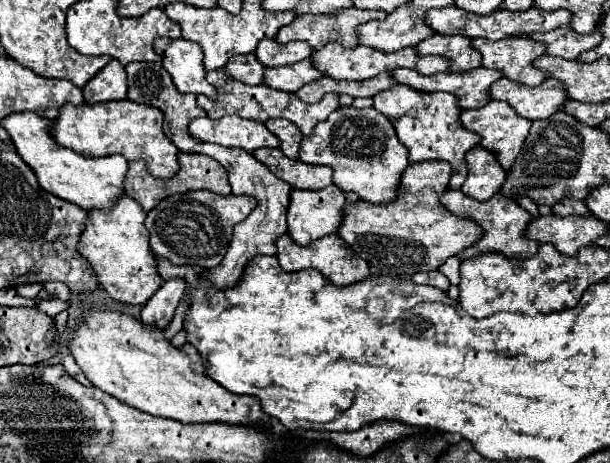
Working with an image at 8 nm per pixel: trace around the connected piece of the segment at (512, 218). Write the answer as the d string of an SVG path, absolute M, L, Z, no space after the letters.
M447 190L443 196L445 198L441 202L443 202L443 206L447 206L447 210L455 212L457 216L471 218L483 228L483 238L477 240L473 246L470 246L467 252L459 254L461 260L477 256L481 252L503 252L509 258L531 258L531 256L537 254L539 244L533 242L531 238L527 238L527 234L525 234L529 222L533 220L533 216L527 210L523 210L513 198L507 198L503 194L495 194L495 198L481 202L481 200L469 198L461 190Z

